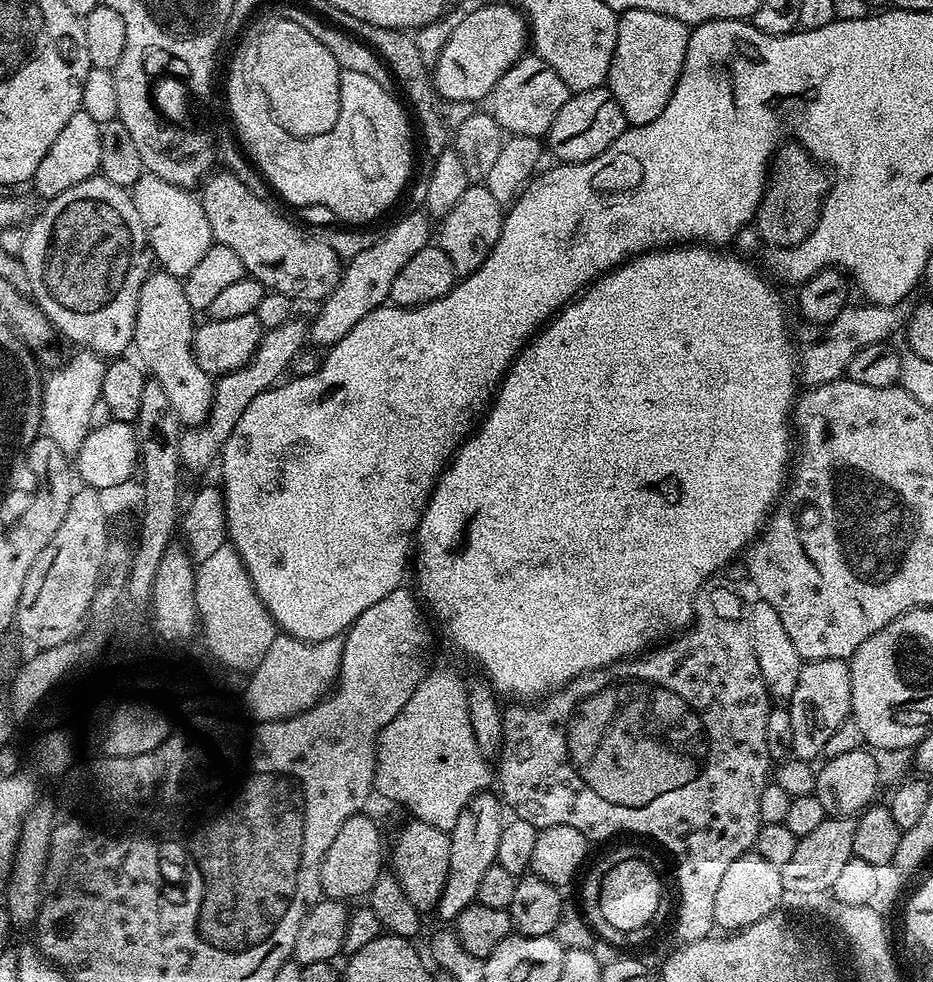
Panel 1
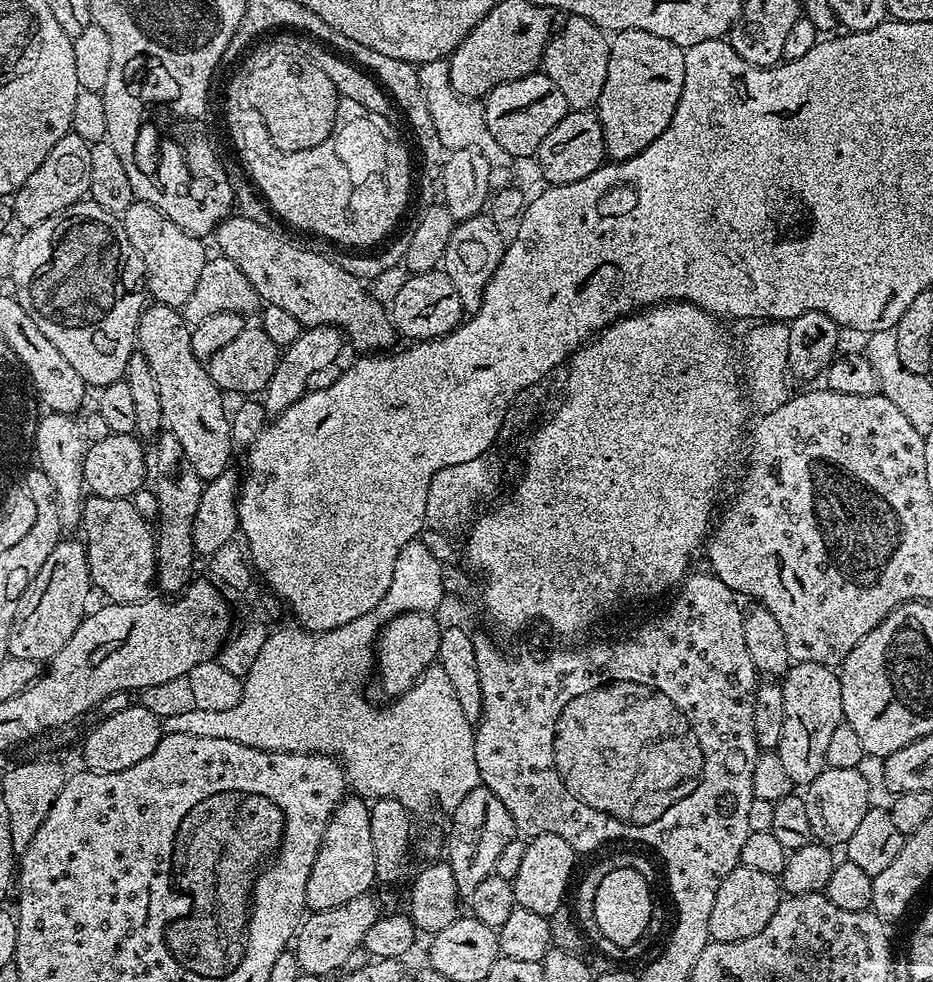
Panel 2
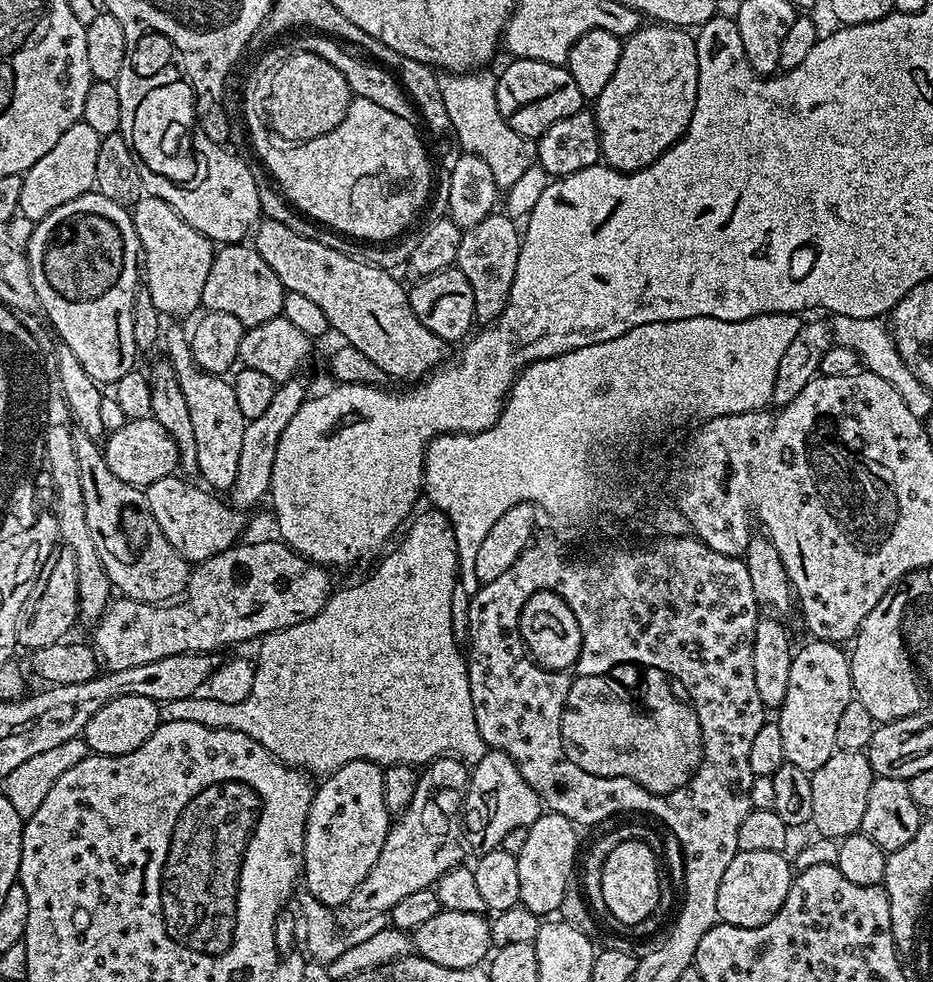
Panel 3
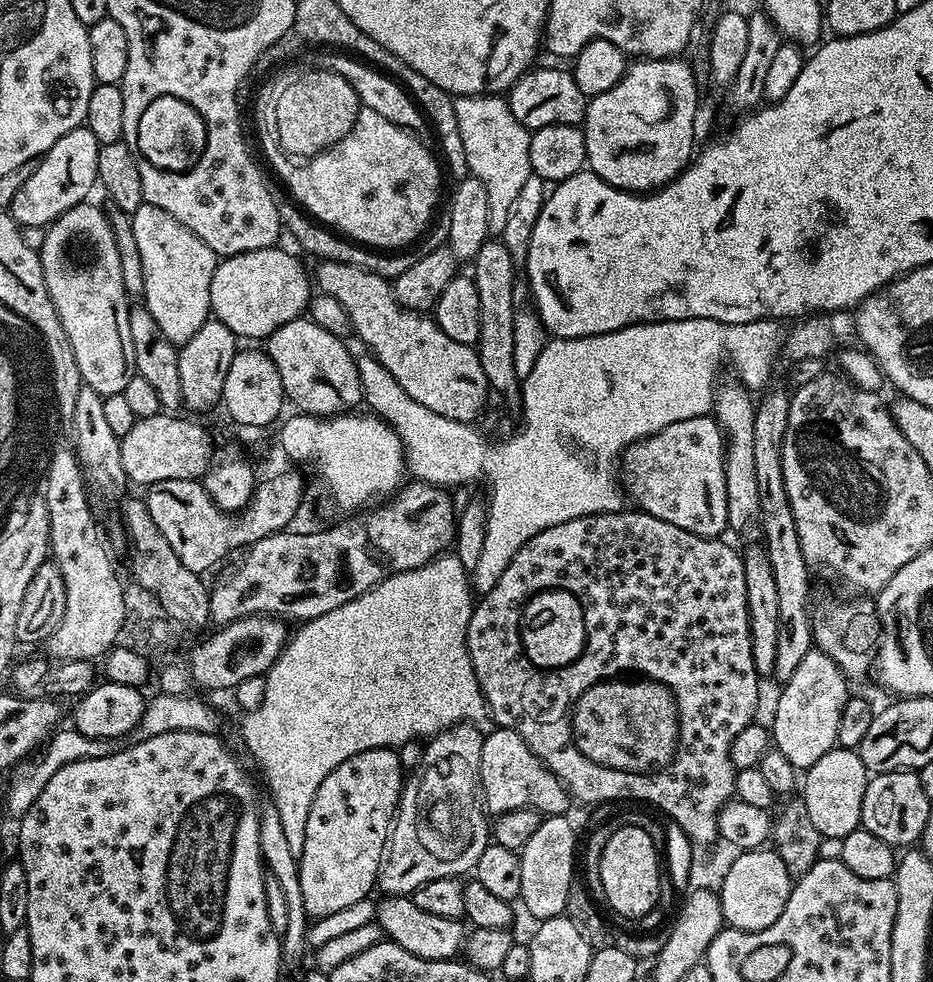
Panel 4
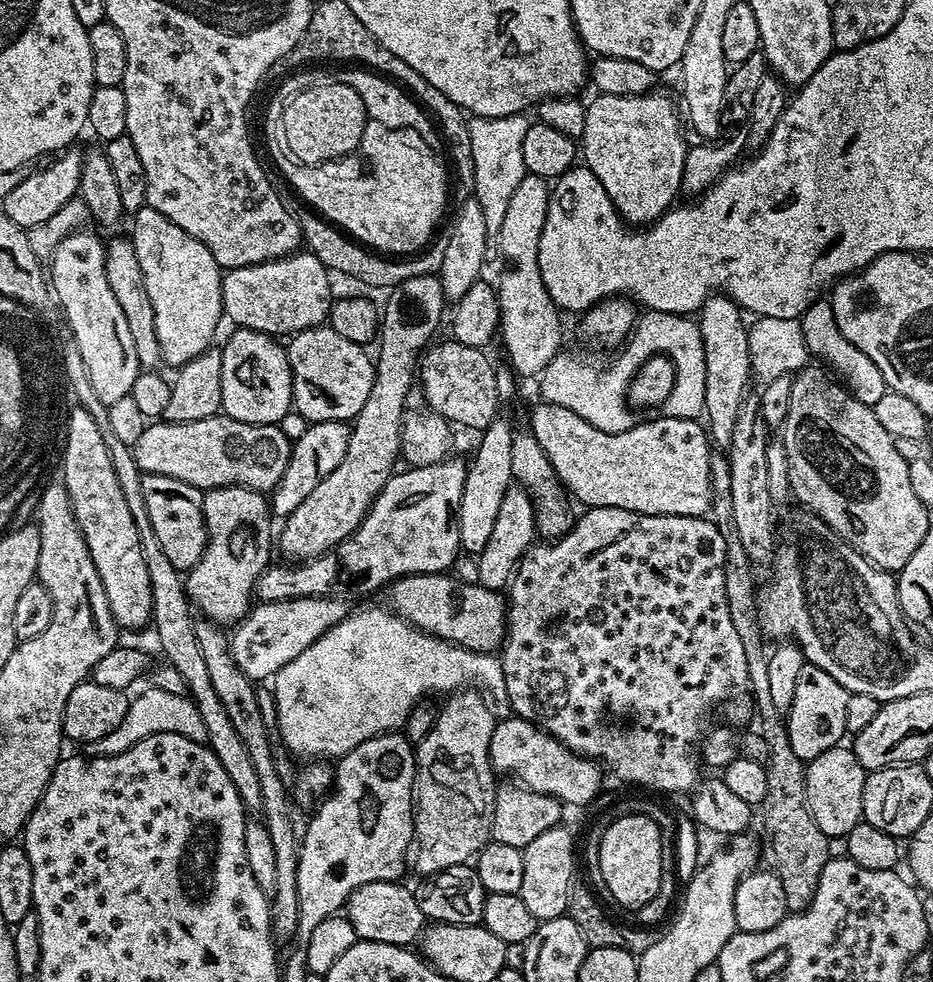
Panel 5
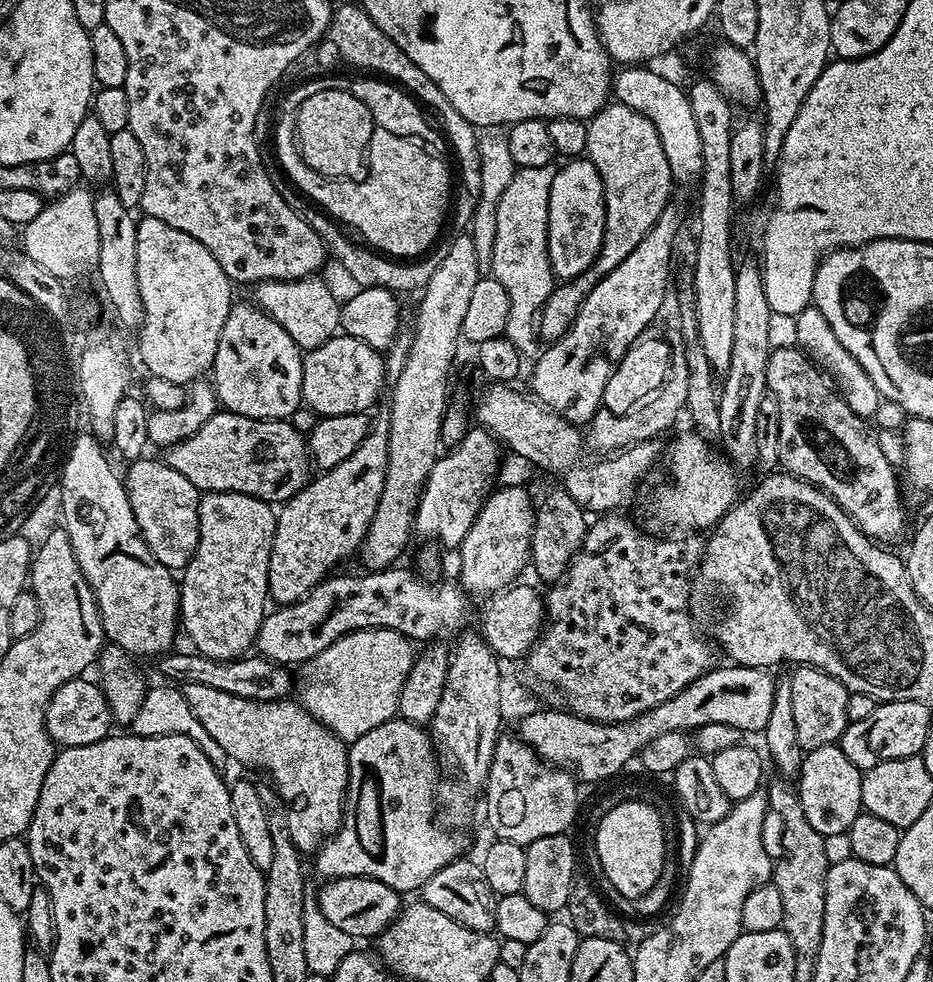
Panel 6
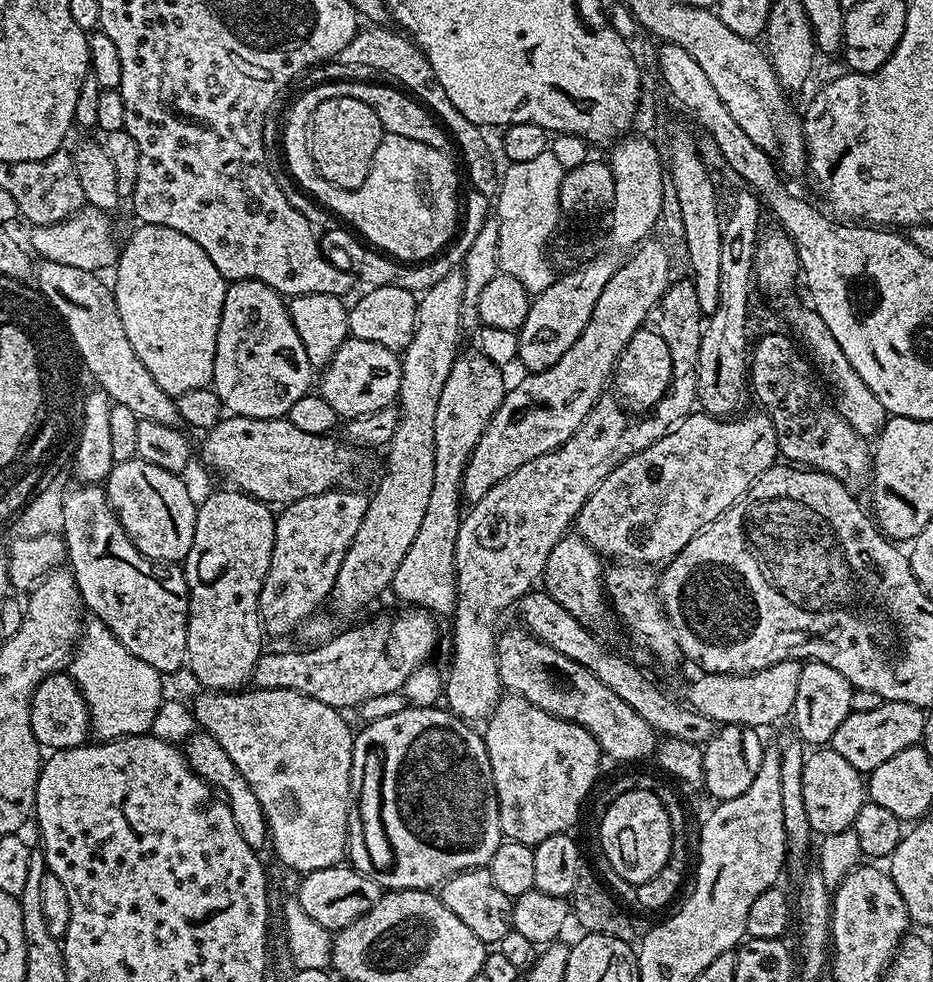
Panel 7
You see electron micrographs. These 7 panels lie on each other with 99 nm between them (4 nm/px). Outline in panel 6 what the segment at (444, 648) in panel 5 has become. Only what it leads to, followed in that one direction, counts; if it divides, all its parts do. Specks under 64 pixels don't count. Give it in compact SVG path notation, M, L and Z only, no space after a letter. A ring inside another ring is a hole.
M363 628L357 632L348 632L338 642L326 646L322 654L303 665L305 684L300 688L299 703L318 722L322 722L340 740L351 742L364 736L374 726L382 726L382 722L393 719L397 715L399 695L402 694L403 683L410 674L414 661L413 641L407 636L385 628Z

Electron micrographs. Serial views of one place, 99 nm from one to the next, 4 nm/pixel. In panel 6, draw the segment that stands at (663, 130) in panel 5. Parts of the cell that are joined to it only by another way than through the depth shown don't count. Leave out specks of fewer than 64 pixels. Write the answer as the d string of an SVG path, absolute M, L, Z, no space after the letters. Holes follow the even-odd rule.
M609 102L591 120L587 121L587 126L588 151L586 156L595 166L596 173L600 175L600 181L604 187L604 245L600 247L596 263L587 272L582 273L581 276L575 276L573 280L557 283L556 289L550 294L546 306L540 311L538 321L538 336L544 342L557 340L568 333L568 328L574 322L578 310L596 281L601 276L610 274L610 270L614 270L622 262L622 258L626 258L626 254L630 254L630 250L634 250L634 246L638 246L638 242L642 242L642 238L650 234L650 226L658 222L658 214L662 214L662 210L674 196L670 162L666 162L666 150L662 150L662 138L658 136L658 130L654 128L654 122L650 122L650 118L638 114L638 110L625 104Z

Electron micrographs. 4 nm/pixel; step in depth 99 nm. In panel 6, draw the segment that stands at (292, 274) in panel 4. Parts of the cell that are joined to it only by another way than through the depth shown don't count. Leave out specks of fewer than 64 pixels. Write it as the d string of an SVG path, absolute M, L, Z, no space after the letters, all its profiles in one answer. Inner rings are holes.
M313 274L301 280L265 280L255 285L254 303L261 308L294 342L301 350L322 346L331 336L341 331L340 306L333 295L327 290L319 275Z

